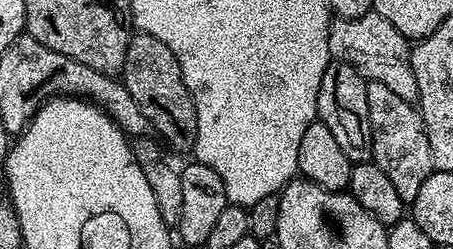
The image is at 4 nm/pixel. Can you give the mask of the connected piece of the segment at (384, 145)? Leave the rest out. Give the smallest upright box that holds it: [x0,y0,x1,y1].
[367,82,435,205]

